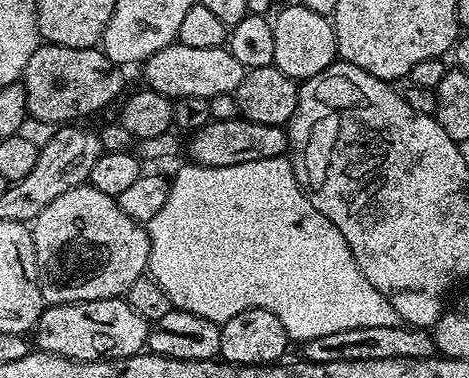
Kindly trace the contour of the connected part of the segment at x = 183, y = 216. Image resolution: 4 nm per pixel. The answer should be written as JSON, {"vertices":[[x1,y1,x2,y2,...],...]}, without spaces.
{"vertices":[[288,157,268,158,267,160,251,160,247,164,235,164,234,166,224,166,223,168,211,168,210,166,198,166,188,164,177,175,172,175,169,183,169,195,163,208,147,224,149,232,149,269,148,277,155,279,159,288,169,298,170,307,191,312,195,316,203,316,203,320,211,320,215,323,231,320,239,312,243,312,247,307,267,308,279,316,279,321,283,323,283,328,287,328,290,339,294,343,300,344,307,340,315,340,315,336,328,336,330,332,347,332,347,328,391,328,402,325,399,312,391,308,391,304,359,272,359,264,355,264,355,256,351,256,351,248,347,248,347,240,343,240,343,232,311,204,311,200,301,191,301,185,297,182,297,177,293,171,292,161]]}

